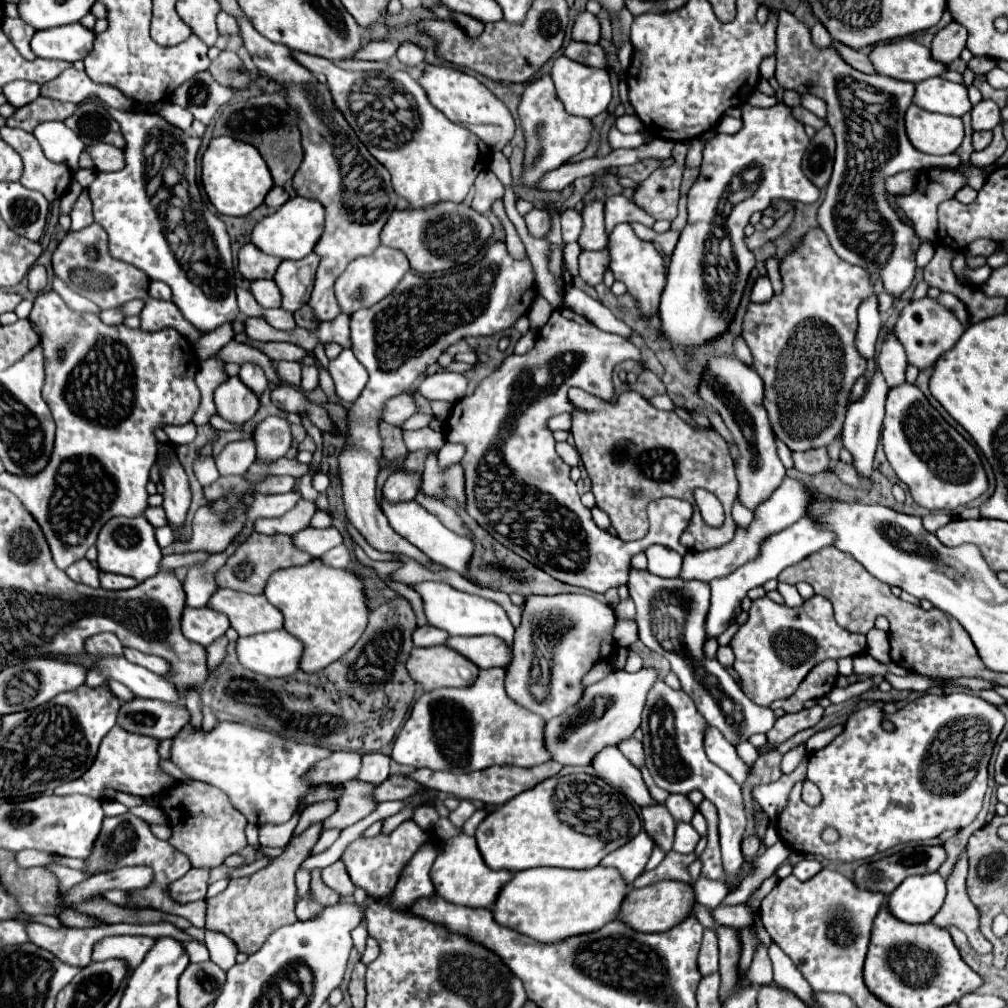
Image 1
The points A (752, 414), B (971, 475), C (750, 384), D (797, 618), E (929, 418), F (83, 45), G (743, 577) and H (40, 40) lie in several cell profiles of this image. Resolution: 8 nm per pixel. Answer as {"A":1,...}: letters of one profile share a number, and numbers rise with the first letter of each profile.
{"A":1,"B":2,"C":1,"D":3,"E":2,"F":4,"G":5,"H":4}

